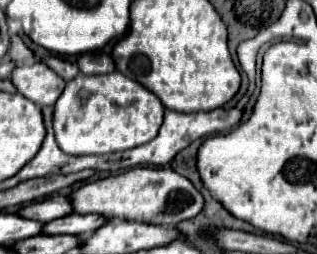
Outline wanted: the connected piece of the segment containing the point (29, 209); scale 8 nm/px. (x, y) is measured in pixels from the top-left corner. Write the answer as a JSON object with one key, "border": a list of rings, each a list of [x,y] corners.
{"border":[[[55,193],[55,195],[43,199],[39,203],[27,205],[27,207],[23,207],[19,211],[19,215],[27,217],[27,219],[35,219],[39,223],[49,223],[49,221],[65,217],[69,213],[73,213],[73,207],[71,207],[71,203],[69,203],[65,193]]]}

